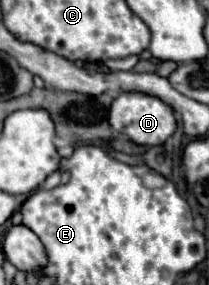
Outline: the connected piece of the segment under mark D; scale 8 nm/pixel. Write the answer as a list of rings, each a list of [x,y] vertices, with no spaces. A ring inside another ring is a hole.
[[[124,91],[112,101],[110,125],[114,127],[114,131],[128,135],[134,143],[154,147],[154,145],[162,145],[168,137],[172,137],[172,133],[176,131],[176,115],[174,109],[158,97],[136,91]]]

